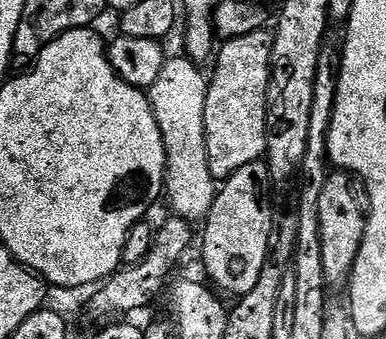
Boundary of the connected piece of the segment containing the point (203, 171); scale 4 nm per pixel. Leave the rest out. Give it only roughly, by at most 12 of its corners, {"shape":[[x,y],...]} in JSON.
{"shape":[[167,58],[148,88],[166,150],[164,199],[205,220],[216,180],[204,137],[207,72]]}

